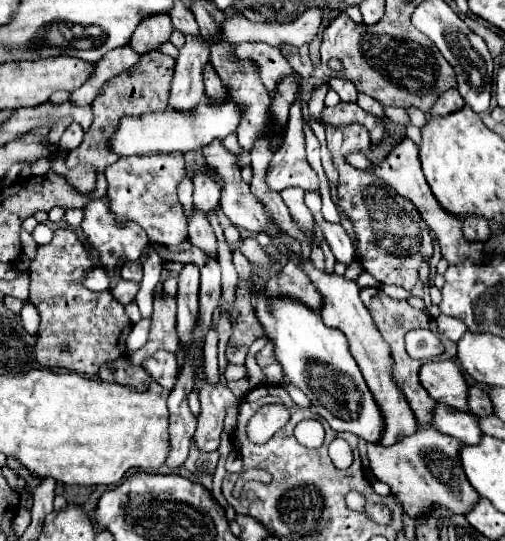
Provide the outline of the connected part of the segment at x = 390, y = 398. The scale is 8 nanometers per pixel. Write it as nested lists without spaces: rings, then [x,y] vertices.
[[[273,239],[279,253],[287,259],[297,259],[299,261],[299,267],[303,269],[303,273],[311,279],[311,283],[315,285],[315,289],[319,291],[321,299],[323,299],[323,305],[319,307],[319,315],[323,319],[323,323],[327,327],[337,327],[339,331],[345,333],[347,341],[349,341],[349,349],[351,349],[351,355],[355,357],[361,373],[369,387],[369,391],[373,393],[375,397],[375,403],[377,407],[381,409],[381,415],[383,415],[383,433],[379,437],[379,443],[381,445],[393,445],[397,443],[399,439],[403,439],[403,435],[413,435],[419,431],[419,423],[409,407],[409,403],[405,401],[405,397],[401,395],[401,391],[397,389],[397,385],[393,383],[393,377],[389,375],[389,345],[381,339],[377,327],[373,327],[373,321],[371,321],[371,315],[367,311],[367,307],[363,305],[363,301],[359,299],[359,287],[345,279],[345,277],[339,277],[337,273],[327,273],[327,271],[319,271],[311,259],[305,259],[303,255],[299,253],[293,253],[285,243],[279,243],[277,239]]]

